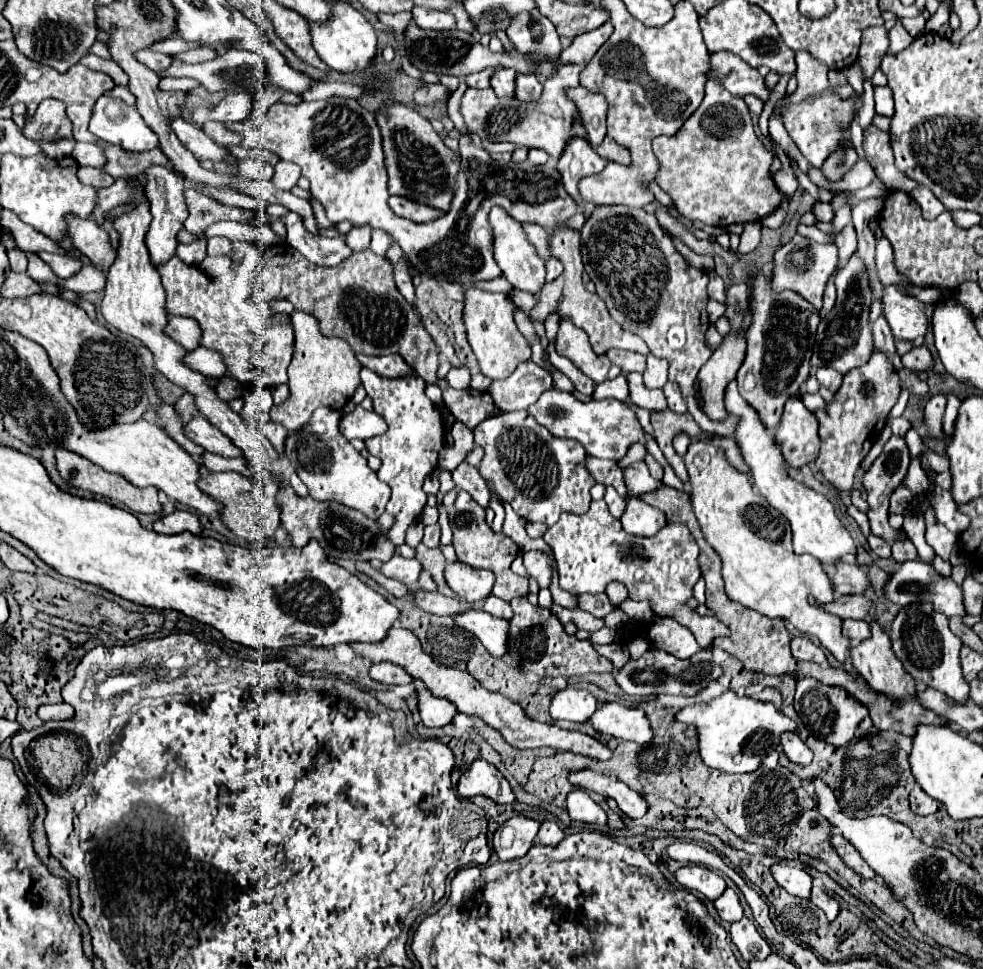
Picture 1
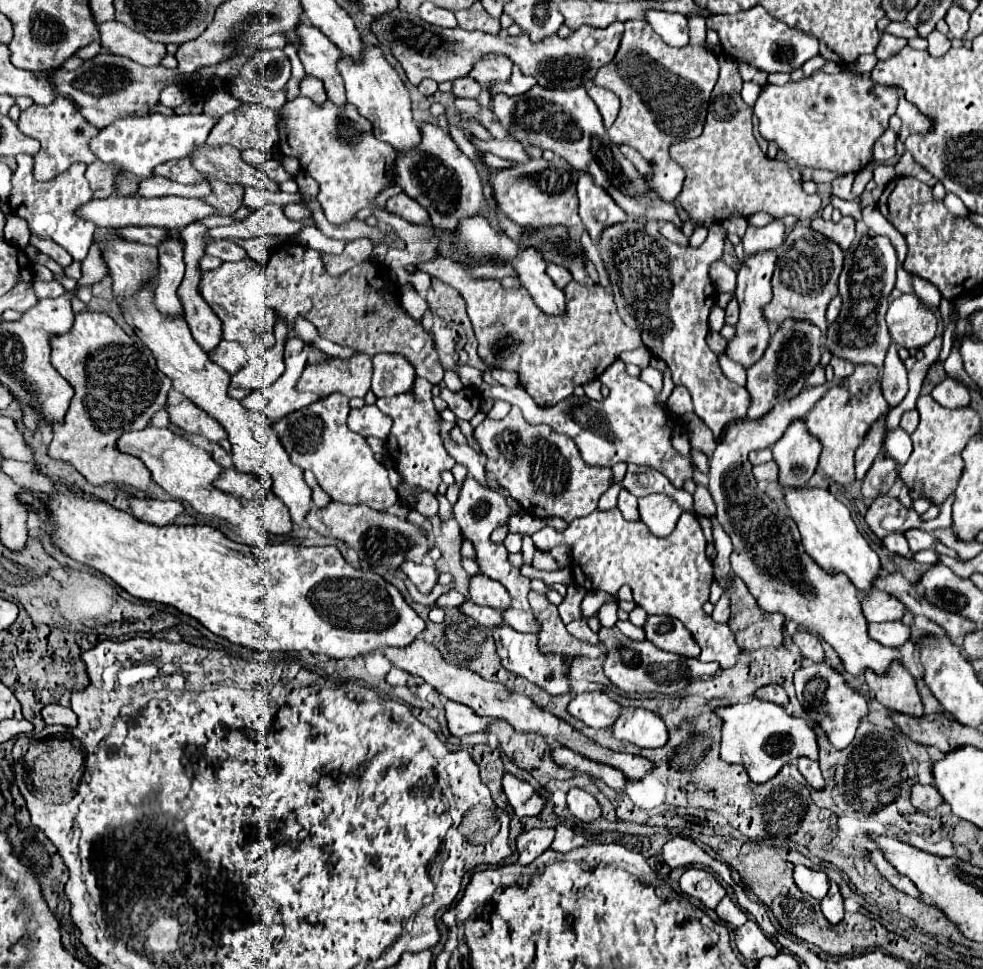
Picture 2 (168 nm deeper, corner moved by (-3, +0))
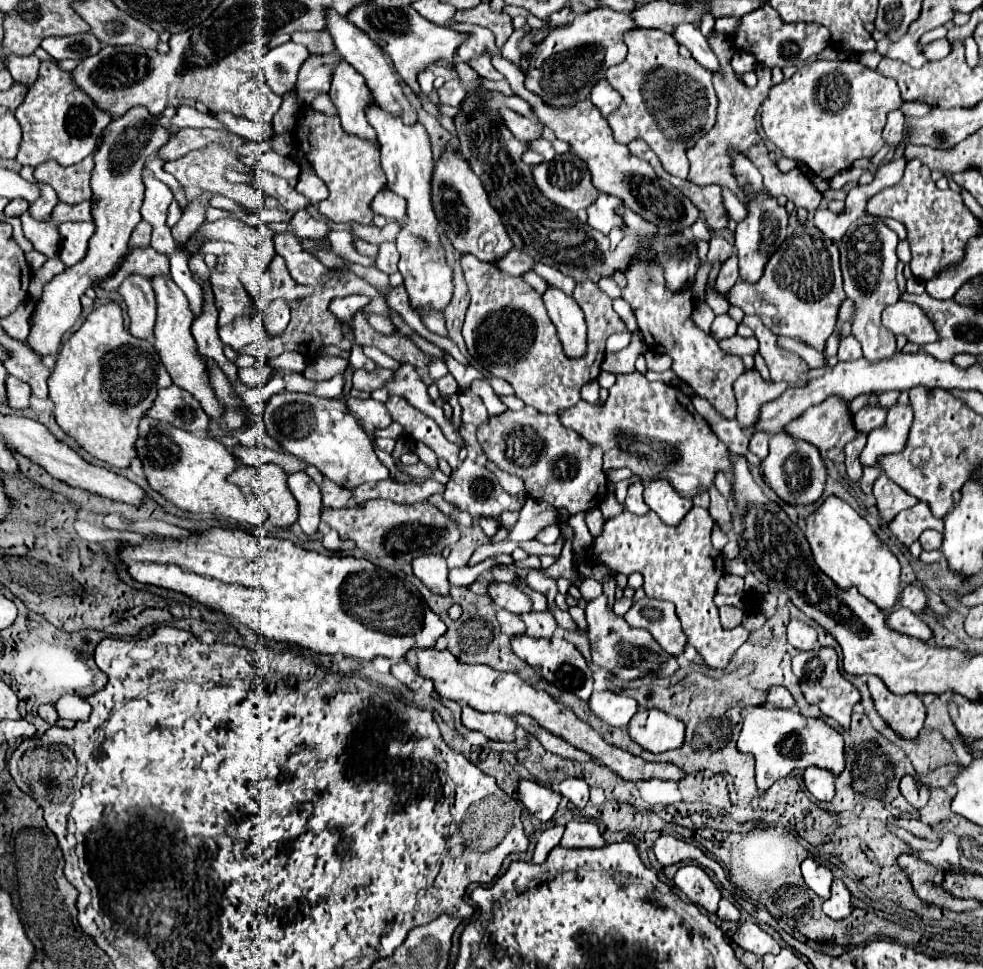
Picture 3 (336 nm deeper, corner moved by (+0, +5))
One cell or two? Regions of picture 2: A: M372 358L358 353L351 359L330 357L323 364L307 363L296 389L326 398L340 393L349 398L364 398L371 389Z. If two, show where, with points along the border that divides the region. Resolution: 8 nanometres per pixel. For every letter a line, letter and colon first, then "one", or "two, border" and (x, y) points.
A: one

